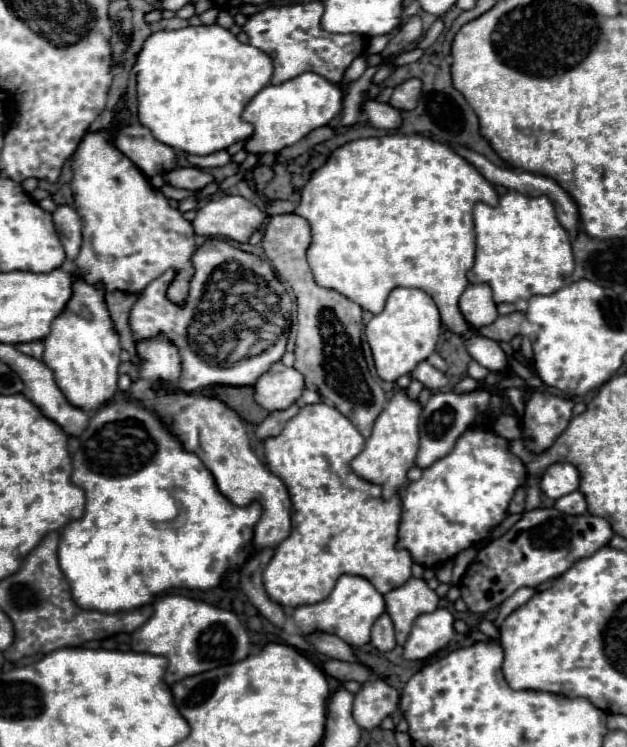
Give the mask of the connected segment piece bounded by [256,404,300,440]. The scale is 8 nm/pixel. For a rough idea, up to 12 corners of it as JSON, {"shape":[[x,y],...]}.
{"shape":[[298,404],[282,412],[272,412],[256,428],[258,440],[278,436],[292,416]]}

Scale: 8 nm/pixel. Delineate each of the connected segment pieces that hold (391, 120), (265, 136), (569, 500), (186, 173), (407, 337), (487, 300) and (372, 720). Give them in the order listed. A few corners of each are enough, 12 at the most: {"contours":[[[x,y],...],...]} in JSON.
{"contours":[[[364,96],[362,110],[374,128],[394,130],[400,112]],[[314,72],[268,84],[244,108],[246,150],[280,152],[342,110]],[[578,490],[556,500],[554,508],[574,516],[588,512]],[[176,168],[164,178],[170,186],[200,190],[214,182],[210,172]],[[394,288],[366,324],[378,376],[396,382],[436,350],[440,312]],[[470,284],[460,310],[474,328],[498,318],[492,290]],[[380,678],[354,694],[352,716],[372,730],[398,706],[400,694]]]}

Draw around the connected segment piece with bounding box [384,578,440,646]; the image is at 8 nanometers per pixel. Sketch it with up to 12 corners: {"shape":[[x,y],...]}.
{"shape":[[422,578],[390,590],[386,612],[402,646],[418,614],[438,608]]}

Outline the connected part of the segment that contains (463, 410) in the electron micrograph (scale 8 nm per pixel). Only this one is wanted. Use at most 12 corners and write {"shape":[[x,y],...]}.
{"shape":[[486,390],[438,392],[420,416],[416,466],[446,456],[490,404]]}

